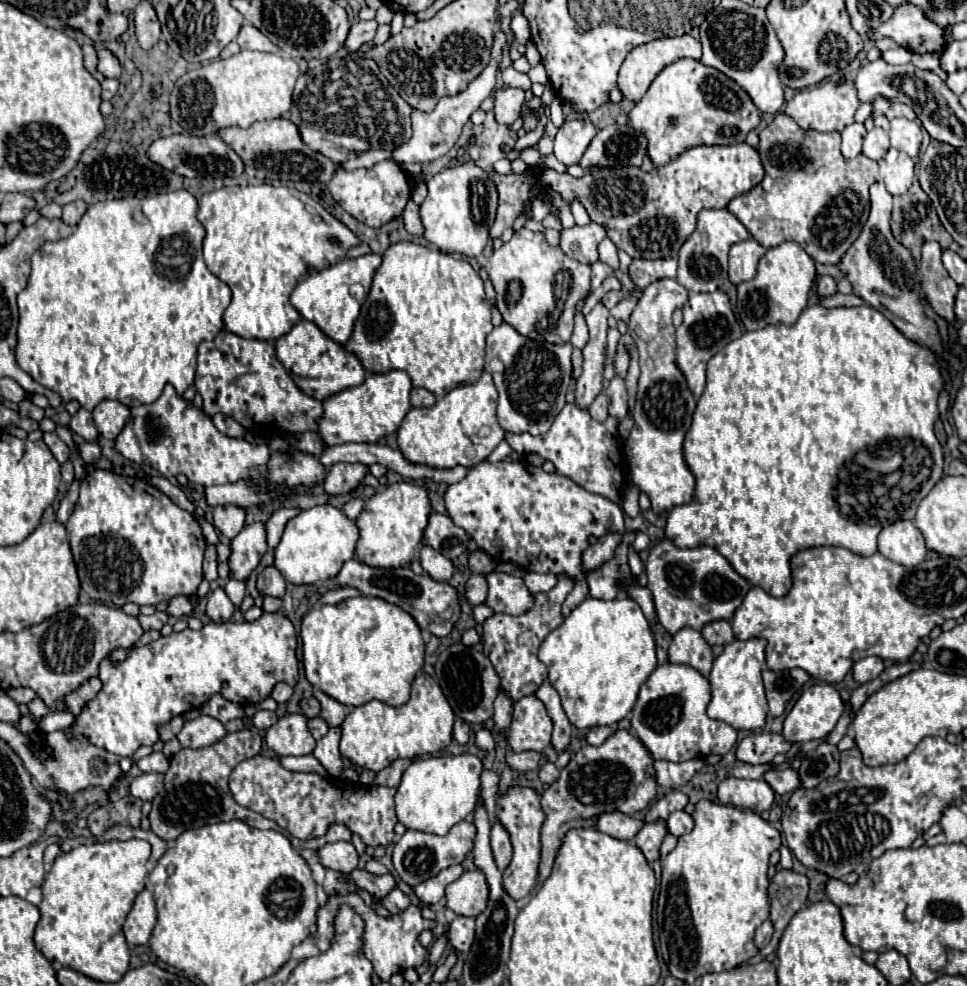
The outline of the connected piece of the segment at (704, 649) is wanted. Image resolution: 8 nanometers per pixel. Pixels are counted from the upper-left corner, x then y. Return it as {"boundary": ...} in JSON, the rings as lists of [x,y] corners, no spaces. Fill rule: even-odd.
{"boundary":[[[684,628],[672,636],[668,658],[674,664],[688,664],[700,670],[700,674],[704,676],[710,674],[712,660],[714,660],[710,644],[702,638],[698,630],[692,630],[692,628]]]}

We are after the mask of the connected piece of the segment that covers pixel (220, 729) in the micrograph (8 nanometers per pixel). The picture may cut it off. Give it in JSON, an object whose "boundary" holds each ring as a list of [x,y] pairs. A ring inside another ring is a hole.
{"boundary":[[[200,716],[184,724],[182,732],[178,734],[178,740],[184,748],[204,748],[222,740],[226,734],[228,730],[220,720],[212,716]]]}

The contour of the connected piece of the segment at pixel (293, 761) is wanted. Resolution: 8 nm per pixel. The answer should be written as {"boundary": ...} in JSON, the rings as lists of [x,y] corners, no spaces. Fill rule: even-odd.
{"boundary":[[[308,754],[308,756],[300,756],[300,758],[286,756],[286,758],[282,758],[280,762],[282,762],[282,766],[284,766],[284,768],[294,770],[294,772],[318,772],[318,774],[322,774],[322,776],[330,778],[330,776],[328,776],[328,772],[322,768],[322,764],[320,764],[312,754]]]}

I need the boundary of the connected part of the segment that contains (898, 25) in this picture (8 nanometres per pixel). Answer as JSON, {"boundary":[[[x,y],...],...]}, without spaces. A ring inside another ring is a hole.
{"boundary":[[[900,4],[894,8],[894,14],[888,22],[880,24],[878,28],[870,30],[866,34],[870,40],[882,40],[890,38],[898,46],[908,48],[916,54],[936,54],[946,48],[946,36],[944,28],[932,22],[922,8],[914,4]]]}

